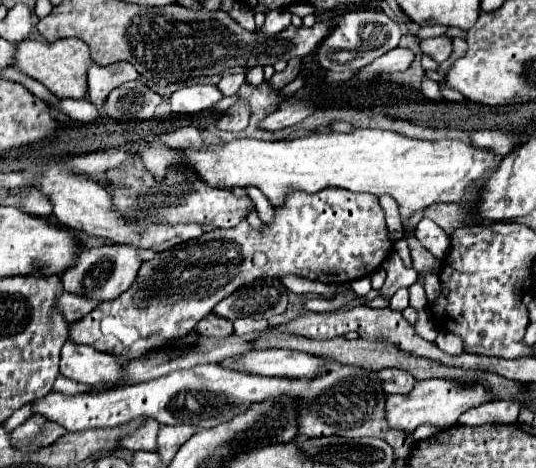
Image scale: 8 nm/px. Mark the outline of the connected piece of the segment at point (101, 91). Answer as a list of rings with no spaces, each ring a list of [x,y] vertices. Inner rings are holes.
[[[91,61],[87,69],[87,97],[93,105],[101,107],[107,95],[115,87],[133,79],[139,79],[139,73],[133,69],[133,65],[127,65],[125,61],[117,61],[111,65],[103,65],[103,67]]]

